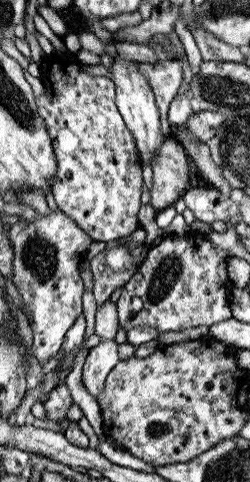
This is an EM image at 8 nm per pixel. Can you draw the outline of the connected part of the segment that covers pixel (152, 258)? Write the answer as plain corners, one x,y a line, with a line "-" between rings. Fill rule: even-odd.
193,233
185,239
165,237
157,247
149,249
143,263
135,269
133,277
121,289
121,295
117,301
117,317
119,317
121,329
131,331
131,329
141,329
141,327
155,327
165,333
165,331
185,331
185,329
193,329
193,327
201,327
201,325
211,327
215,323
231,319
233,313
229,309
229,301
231,301
229,291
233,289
233,283
227,275
229,259
231,257
227,253
213,249
213,245
205,237
205,233
-
133,297
137,297
141,301
141,309
137,313
131,313

